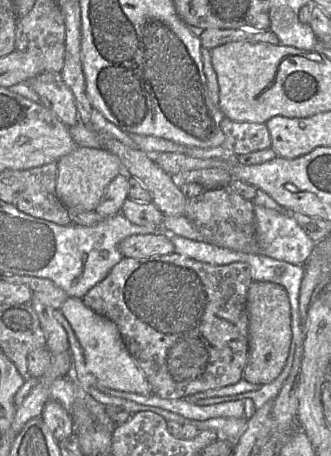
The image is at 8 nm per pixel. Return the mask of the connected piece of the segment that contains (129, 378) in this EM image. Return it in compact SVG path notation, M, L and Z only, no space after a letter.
M69 297L59 311L70 323L82 347L86 366L105 386L121 391L152 394L144 373L129 353L117 325L86 307L82 299Z

